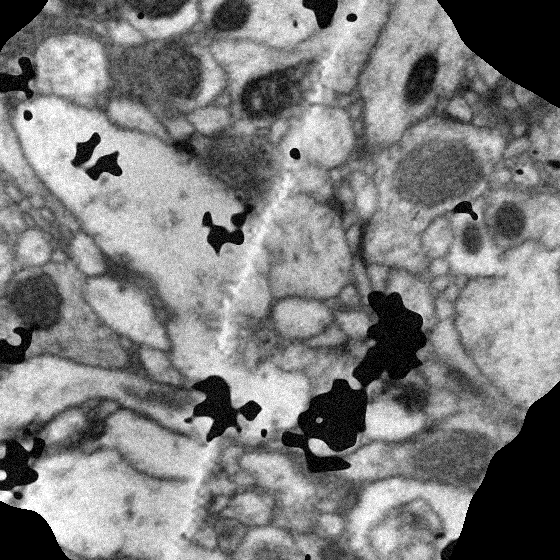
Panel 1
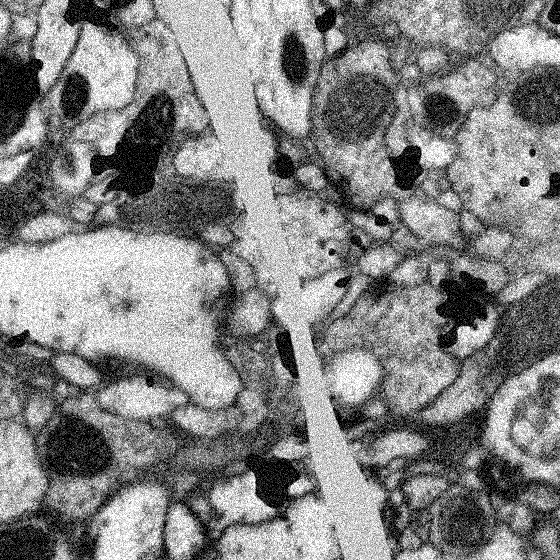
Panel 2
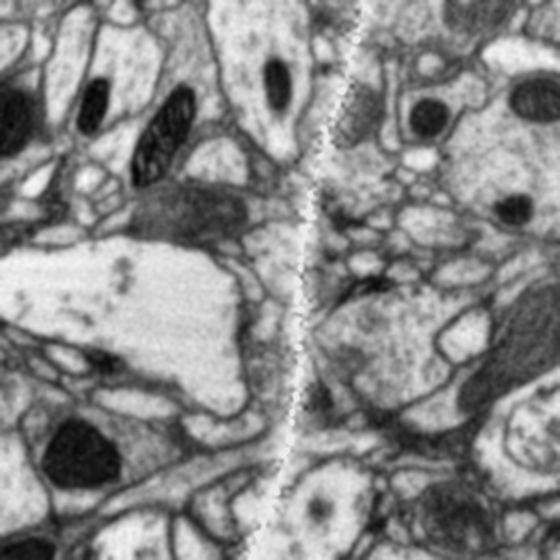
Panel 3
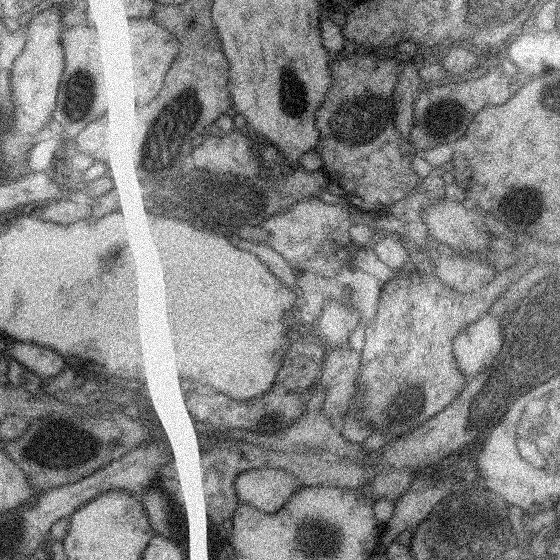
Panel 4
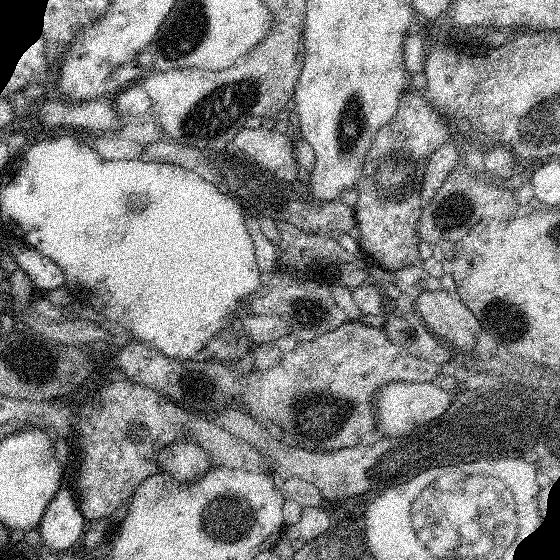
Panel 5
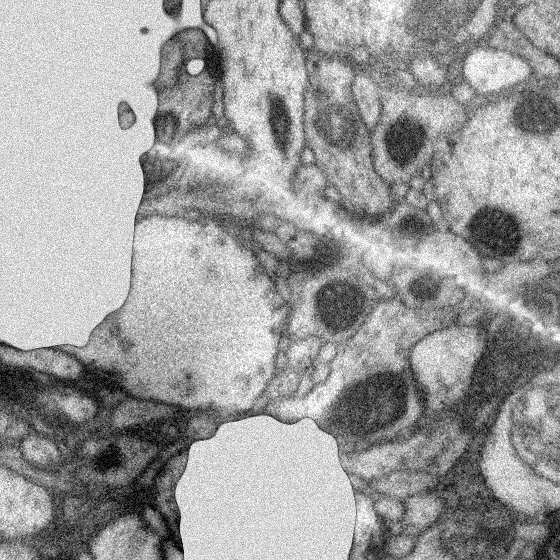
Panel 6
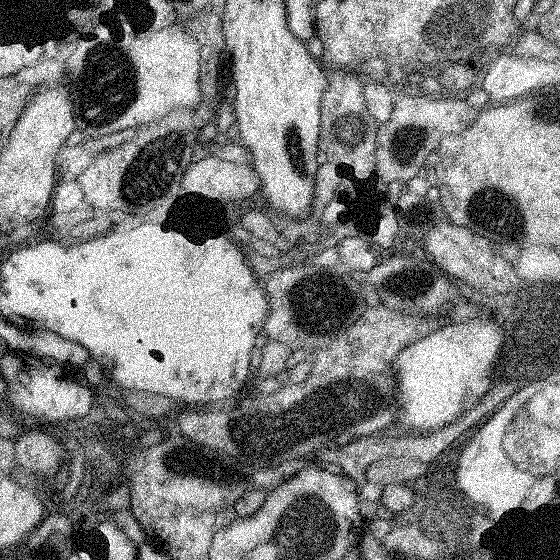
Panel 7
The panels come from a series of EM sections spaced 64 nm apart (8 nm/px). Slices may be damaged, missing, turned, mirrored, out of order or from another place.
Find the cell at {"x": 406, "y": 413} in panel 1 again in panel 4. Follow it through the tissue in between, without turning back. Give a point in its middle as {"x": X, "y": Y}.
{"x": 474, "y": 350}

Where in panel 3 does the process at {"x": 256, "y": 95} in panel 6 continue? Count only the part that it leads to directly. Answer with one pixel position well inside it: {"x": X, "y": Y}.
{"x": 257, "y": 18}

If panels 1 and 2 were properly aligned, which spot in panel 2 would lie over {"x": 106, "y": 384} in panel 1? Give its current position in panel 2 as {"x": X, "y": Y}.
{"x": 183, "y": 471}

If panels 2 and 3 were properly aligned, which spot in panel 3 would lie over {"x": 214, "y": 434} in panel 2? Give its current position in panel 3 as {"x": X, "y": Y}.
{"x": 228, "y": 441}

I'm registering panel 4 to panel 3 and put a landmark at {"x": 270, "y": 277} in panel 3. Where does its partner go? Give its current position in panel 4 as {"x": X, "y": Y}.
{"x": 298, "y": 255}

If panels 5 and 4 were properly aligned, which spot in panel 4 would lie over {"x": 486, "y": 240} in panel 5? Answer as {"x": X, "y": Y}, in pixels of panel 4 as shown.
{"x": 483, "y": 134}

